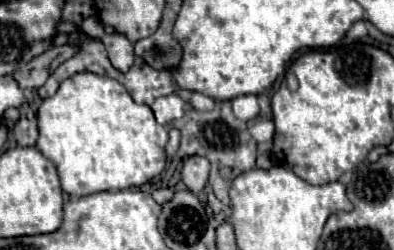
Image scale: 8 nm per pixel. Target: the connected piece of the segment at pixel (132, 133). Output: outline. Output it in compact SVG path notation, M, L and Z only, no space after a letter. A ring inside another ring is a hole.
M77 73L61 83L53 97L47 97L39 111L37 149L57 167L61 189L75 197L99 191L139 187L165 169L164 145L169 131L157 129L153 111L139 105L125 87L109 77Z

